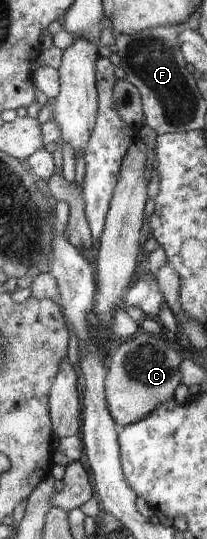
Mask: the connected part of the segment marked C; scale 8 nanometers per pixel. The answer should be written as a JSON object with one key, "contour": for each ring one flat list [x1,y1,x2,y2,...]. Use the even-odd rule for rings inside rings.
{"contour":[[140,333,133,339,126,339,115,354,109,359,106,368,104,389,109,412,118,427,136,423,161,403,174,398,175,388,182,382,179,365,183,360,182,353,171,344,167,335]]}

